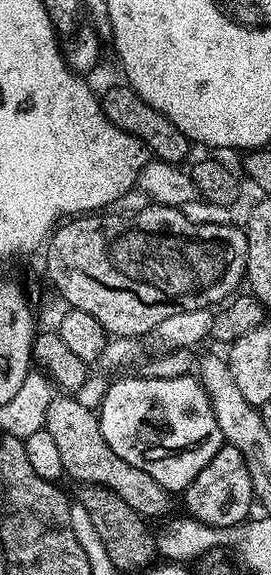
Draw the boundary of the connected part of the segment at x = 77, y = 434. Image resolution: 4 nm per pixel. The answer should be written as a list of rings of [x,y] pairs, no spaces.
[[[72,394],[53,395],[50,406],[46,409],[46,429],[54,438],[58,450],[62,454],[62,466],[64,467],[64,476],[70,478],[73,476],[77,480],[77,485],[97,484],[103,488],[114,490],[130,510],[134,510],[139,516],[151,518],[151,516],[169,515],[168,500],[170,494],[150,474],[138,470],[138,466],[130,466],[110,446],[106,446],[106,438],[102,438],[100,433],[100,417],[95,411],[92,412],[83,404],[76,400]]]

